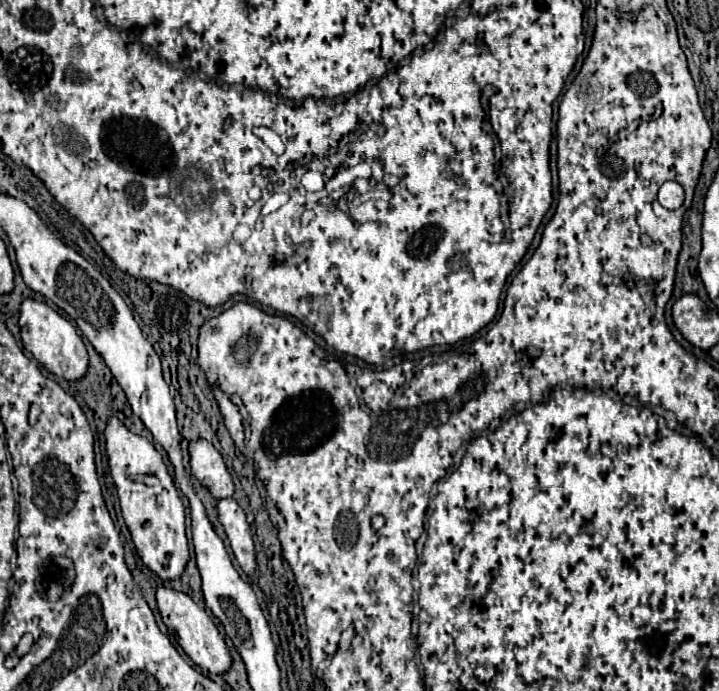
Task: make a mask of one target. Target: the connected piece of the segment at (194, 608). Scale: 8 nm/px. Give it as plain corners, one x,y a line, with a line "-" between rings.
158,586
156,604
158,604
158,612
160,612
162,622
166,624
168,632
176,638
178,646
188,654
188,658
192,662
196,662
210,674
222,674
232,666
232,656
230,656
228,646
226,646
224,638
220,636
216,624
206,614
206,610
202,610
190,596
186,596
184,592
166,588
166,586

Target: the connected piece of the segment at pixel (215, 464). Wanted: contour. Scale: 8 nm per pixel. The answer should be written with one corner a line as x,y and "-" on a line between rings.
192,440
188,446
192,474
212,492
216,500
230,498
234,494
234,484
220,452
206,440

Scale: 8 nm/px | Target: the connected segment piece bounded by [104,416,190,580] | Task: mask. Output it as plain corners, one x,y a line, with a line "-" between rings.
116,416
108,418
104,438
110,474
116,484
122,516
130,530
136,552
140,554
144,566
156,572
162,580
180,578
190,556
184,524
186,514
178,490
174,486
174,480
160,452
146,438
130,432

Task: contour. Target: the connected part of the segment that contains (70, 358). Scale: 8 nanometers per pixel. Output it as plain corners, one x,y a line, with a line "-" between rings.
32,298
22,300
20,304
20,336
22,336
22,344
28,352
32,352
32,356
46,366
52,374
62,376
66,380
76,380
82,378
88,370
88,352
86,346
82,342
82,338
78,336
76,328
70,324
68,318
64,318
62,314
58,314
52,306
48,306
46,302
38,302

